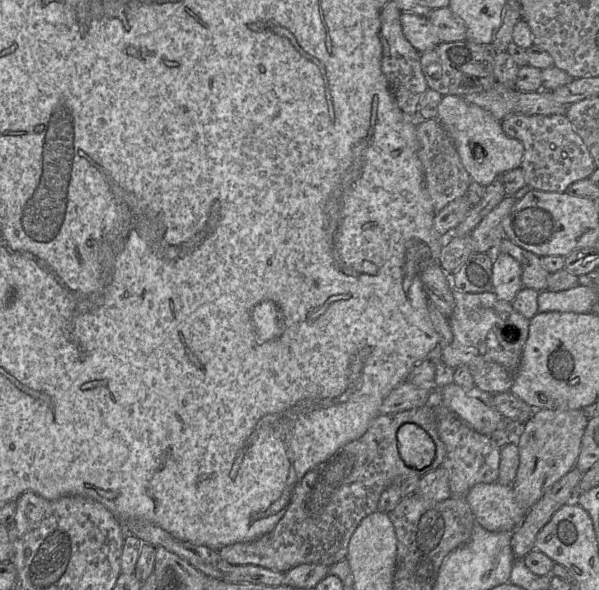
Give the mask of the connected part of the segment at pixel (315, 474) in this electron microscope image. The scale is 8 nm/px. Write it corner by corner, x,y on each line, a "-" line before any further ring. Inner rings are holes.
434,399
424,406
390,414
380,414
370,423
367,431
357,440
351,441
337,450
332,456
315,466
295,486
290,503
283,517
269,533
249,542
227,545
218,550
221,558
233,565
256,565
280,573
301,564
322,564
331,566
346,558
349,540
358,524
367,515
378,510
382,492
391,485
401,485
413,476
423,477
442,465
446,448
438,435
-
405,423
421,426
433,439
436,454
432,463
425,469
408,467
400,456
397,432

